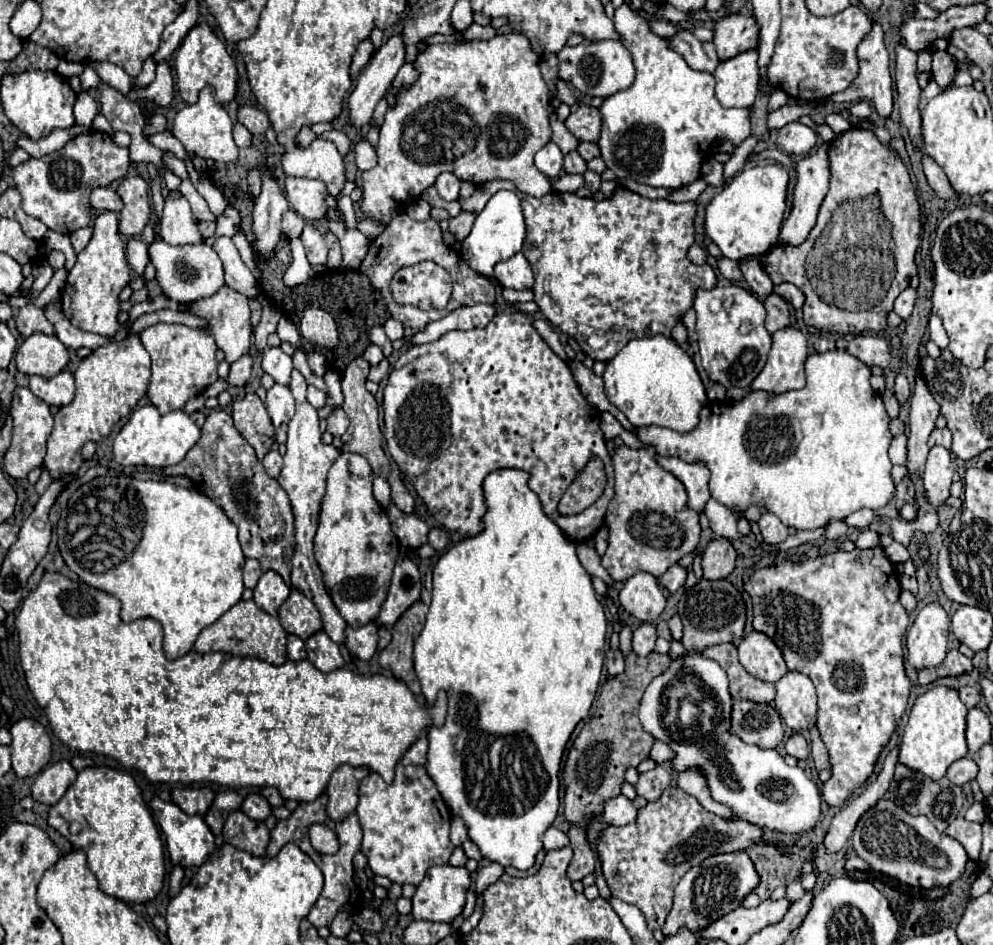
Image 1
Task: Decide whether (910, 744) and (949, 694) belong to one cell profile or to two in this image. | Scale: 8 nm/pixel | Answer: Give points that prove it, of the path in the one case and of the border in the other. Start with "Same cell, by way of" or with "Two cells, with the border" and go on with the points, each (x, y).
Same cell, by way of (910, 742), (916, 729), (943, 699)

